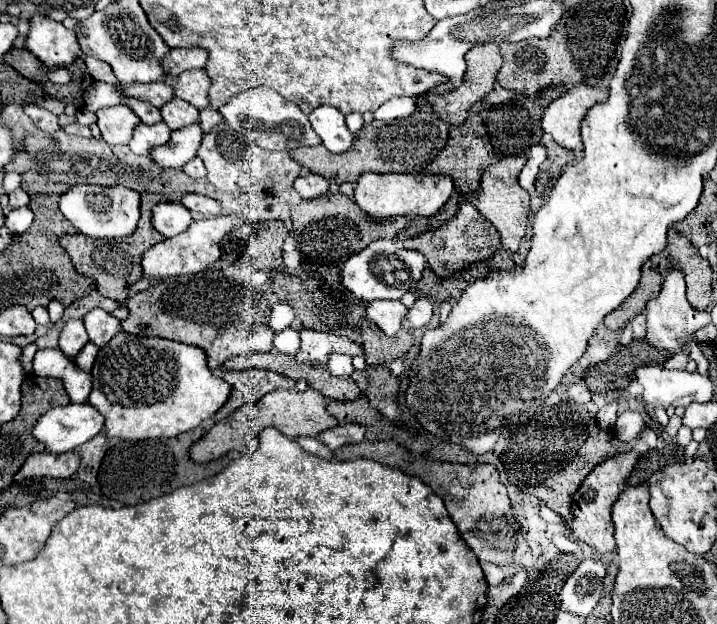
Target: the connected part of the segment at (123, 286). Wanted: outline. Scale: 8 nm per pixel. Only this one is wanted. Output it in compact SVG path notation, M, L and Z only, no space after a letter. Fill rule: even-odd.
M150 192L142 194L142 218L132 236L126 236L120 240L108 240L108 238L88 238L84 234L72 234L72 236L64 234L64 236L60 236L60 246L70 254L76 270L84 272L86 276L90 276L96 282L96 290L102 296L124 304L128 300L128 288L142 278L142 254L150 246L164 240L164 236L160 236L160 232L156 232L152 228L150 212L152 212L154 204L166 202L166 200L168 198L164 194L150 194Z

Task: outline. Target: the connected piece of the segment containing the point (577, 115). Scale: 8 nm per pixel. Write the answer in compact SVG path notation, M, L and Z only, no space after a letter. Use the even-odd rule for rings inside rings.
M578 84L554 102L550 102L542 116L542 130L548 132L560 146L568 150L582 150L580 122L594 104L604 102L606 98L606 90Z

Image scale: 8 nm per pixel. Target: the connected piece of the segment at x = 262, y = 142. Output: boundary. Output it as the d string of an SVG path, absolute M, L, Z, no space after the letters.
M256 86L252 90L246 90L238 96L234 96L224 108L220 108L220 114L228 122L230 128L236 128L236 132L248 136L256 146L264 150L294 150L300 146L318 146L320 138L312 130L308 116L290 100L280 96L276 90L268 86Z

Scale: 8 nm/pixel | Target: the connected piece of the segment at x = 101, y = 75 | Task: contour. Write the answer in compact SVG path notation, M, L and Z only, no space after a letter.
M86 58L84 64L88 66L88 72L90 72L90 76L92 76L94 80L104 80L104 82L114 84L114 86L118 84L112 68L110 68L106 62L100 62L100 60L94 60L94 58Z

